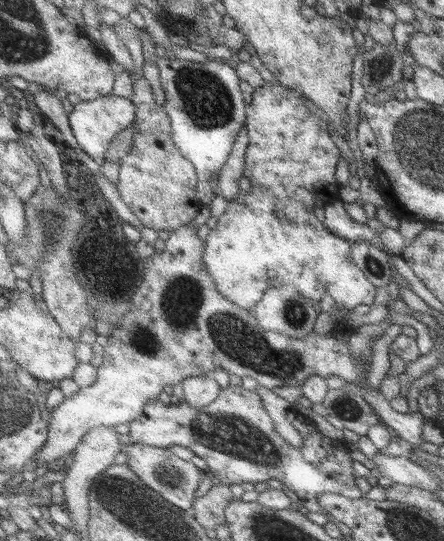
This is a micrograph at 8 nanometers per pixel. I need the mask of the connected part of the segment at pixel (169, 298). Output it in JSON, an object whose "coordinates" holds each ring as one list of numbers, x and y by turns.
{"coordinates":[[189,224,170,233,166,241,167,247,163,252,145,260,146,271,144,282,134,294,132,300,125,304,126,316,122,318,120,327,109,337,110,342,105,347,105,361,99,366,98,380,94,385,81,388,75,395,67,398,60,407,50,411,50,439,44,450,38,455,38,463,58,462,75,452,84,441,84,436,92,429,116,427,122,423,131,424,142,416,144,409,159,399,162,391,174,387,190,376,208,376,222,367,234,376,252,377,264,387,275,389,286,386,303,386,310,377,340,377,350,385,356,393,362,396,366,403,374,409,379,421,390,429,396,431,404,441,418,449,422,441,422,426,425,418,420,414,403,415,396,412,390,402,384,398,380,390,374,390,367,380,364,367,369,365,368,353,353,354,349,346,342,339,342,332,338,335,318,334,314,331,304,338,292,338,288,334,265,330,254,313,232,302,230,298,220,292,214,276,206,268,204,253,206,253,207,240,204,241,198,233,198,226]]}

